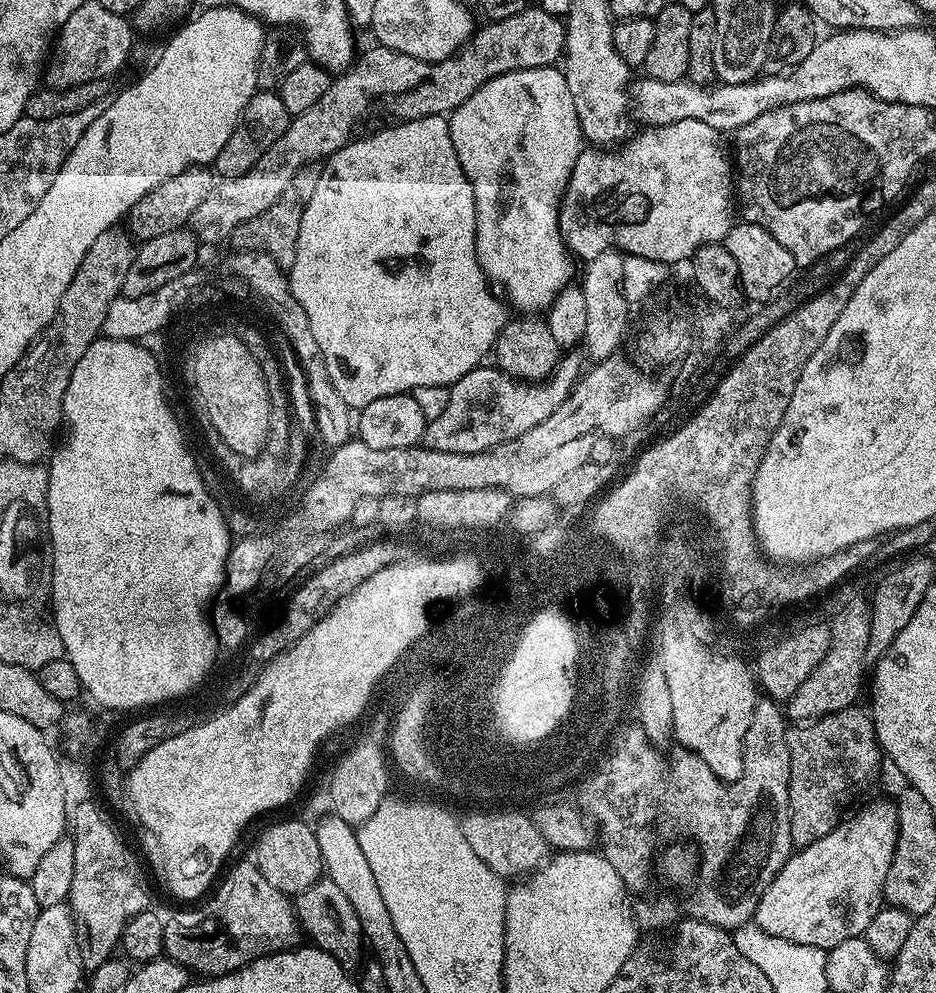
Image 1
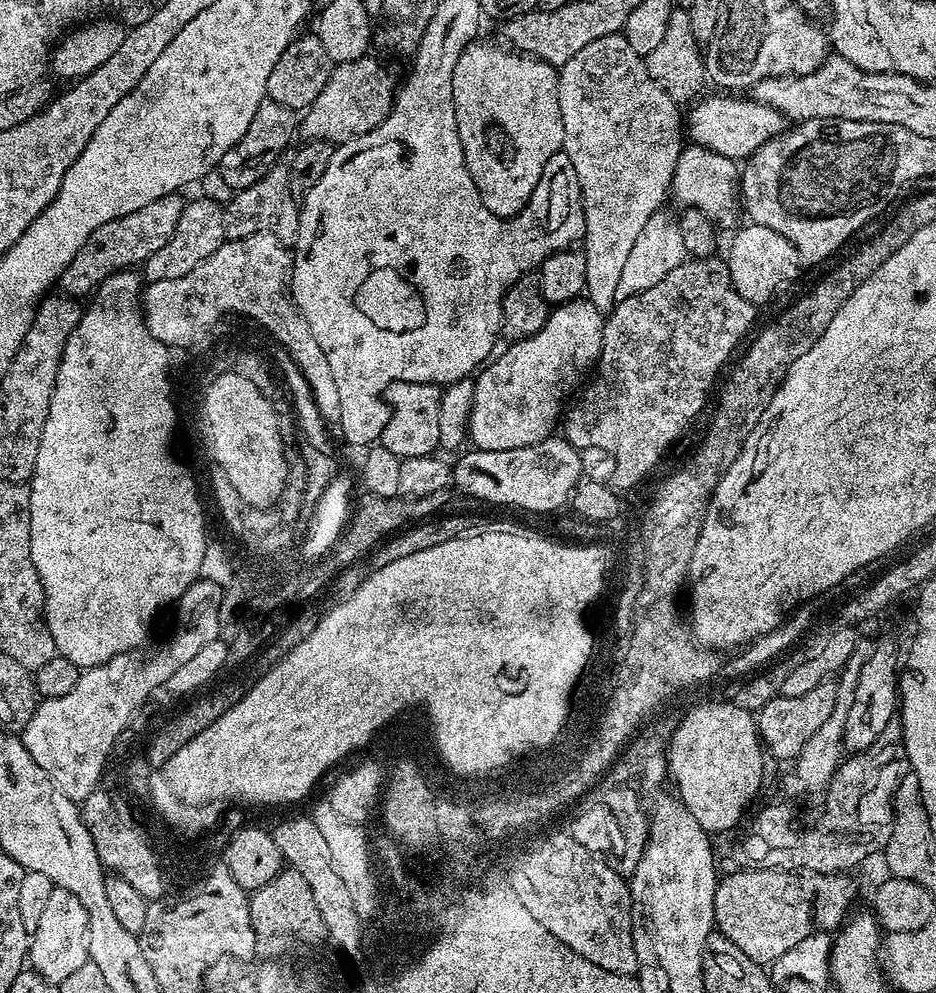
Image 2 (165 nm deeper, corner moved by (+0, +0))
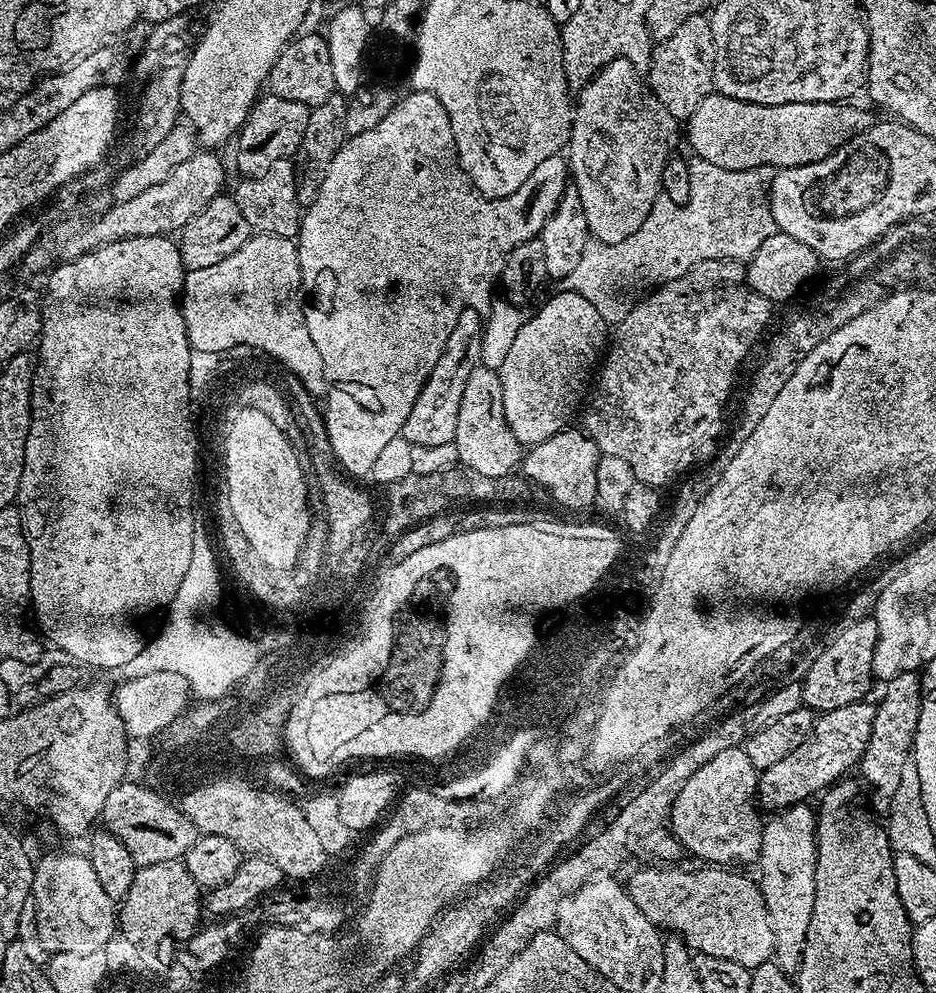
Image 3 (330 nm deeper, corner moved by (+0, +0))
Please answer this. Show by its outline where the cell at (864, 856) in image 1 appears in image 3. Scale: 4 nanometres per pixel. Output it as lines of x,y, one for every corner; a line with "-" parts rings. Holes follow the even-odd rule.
656,866
660,868
644,868
641,872
636,872
632,876
632,881
627,881
626,887
628,893
634,898
634,902
638,906
638,910
642,910
642,914
650,920
650,922
657,926
664,926
668,923
673,928
675,935
683,940
688,945
693,953
699,954
701,957
713,956
714,958
726,958
726,962
738,962
738,966
746,966
748,969
753,970
758,965
766,963
773,959
776,947
774,946
774,930
770,926
770,918
766,910
766,902
760,893
760,885
755,879
752,880
748,876
743,876
743,871
729,870
724,866
696,866
691,872
688,868
676,868
680,866

